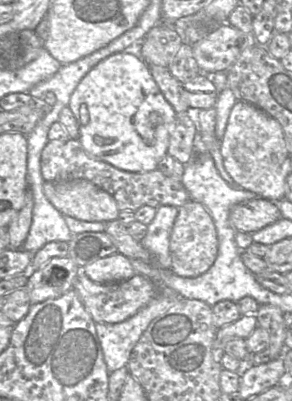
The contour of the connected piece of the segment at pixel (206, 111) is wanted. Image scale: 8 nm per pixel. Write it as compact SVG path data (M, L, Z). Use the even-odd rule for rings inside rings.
M204 108L199 110L195 116L196 132L200 134L201 141L205 145L205 152L209 152L213 158L214 165L220 176L234 189L242 189L226 171L221 155L221 141L215 135L216 110L212 108Z

